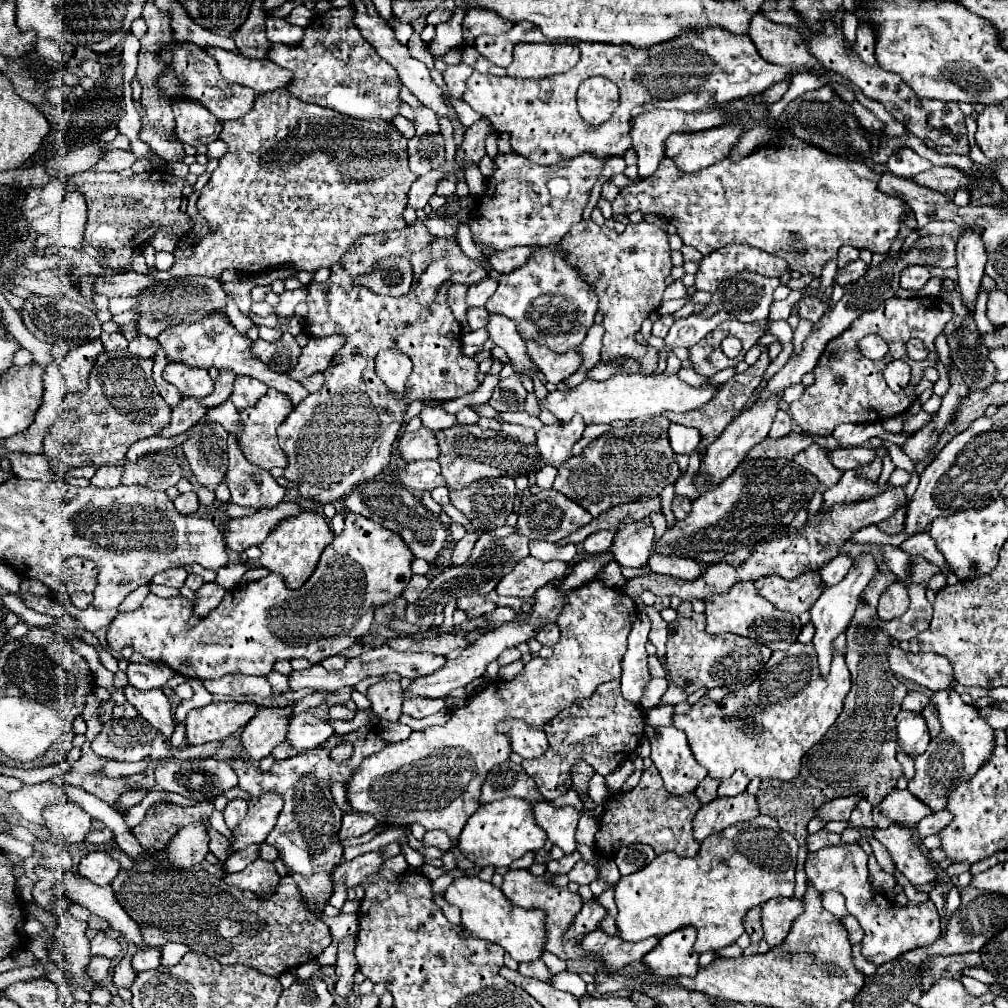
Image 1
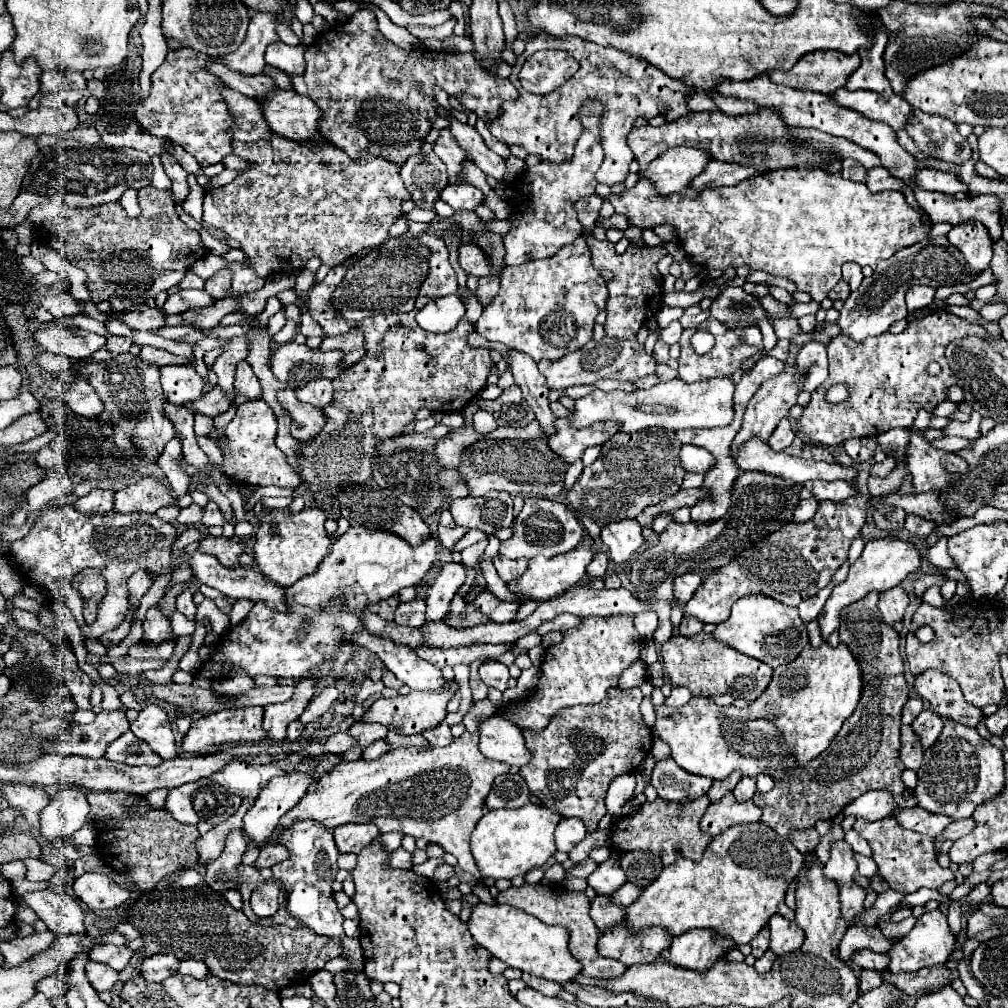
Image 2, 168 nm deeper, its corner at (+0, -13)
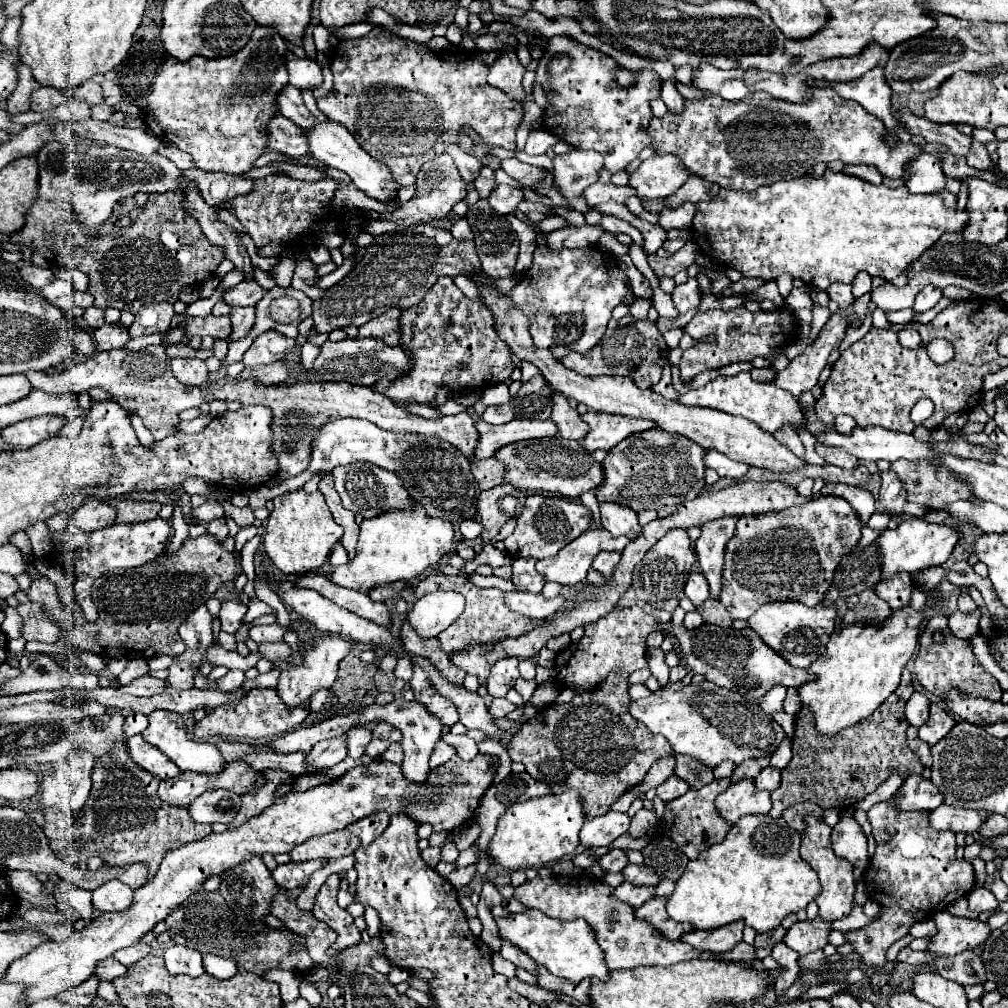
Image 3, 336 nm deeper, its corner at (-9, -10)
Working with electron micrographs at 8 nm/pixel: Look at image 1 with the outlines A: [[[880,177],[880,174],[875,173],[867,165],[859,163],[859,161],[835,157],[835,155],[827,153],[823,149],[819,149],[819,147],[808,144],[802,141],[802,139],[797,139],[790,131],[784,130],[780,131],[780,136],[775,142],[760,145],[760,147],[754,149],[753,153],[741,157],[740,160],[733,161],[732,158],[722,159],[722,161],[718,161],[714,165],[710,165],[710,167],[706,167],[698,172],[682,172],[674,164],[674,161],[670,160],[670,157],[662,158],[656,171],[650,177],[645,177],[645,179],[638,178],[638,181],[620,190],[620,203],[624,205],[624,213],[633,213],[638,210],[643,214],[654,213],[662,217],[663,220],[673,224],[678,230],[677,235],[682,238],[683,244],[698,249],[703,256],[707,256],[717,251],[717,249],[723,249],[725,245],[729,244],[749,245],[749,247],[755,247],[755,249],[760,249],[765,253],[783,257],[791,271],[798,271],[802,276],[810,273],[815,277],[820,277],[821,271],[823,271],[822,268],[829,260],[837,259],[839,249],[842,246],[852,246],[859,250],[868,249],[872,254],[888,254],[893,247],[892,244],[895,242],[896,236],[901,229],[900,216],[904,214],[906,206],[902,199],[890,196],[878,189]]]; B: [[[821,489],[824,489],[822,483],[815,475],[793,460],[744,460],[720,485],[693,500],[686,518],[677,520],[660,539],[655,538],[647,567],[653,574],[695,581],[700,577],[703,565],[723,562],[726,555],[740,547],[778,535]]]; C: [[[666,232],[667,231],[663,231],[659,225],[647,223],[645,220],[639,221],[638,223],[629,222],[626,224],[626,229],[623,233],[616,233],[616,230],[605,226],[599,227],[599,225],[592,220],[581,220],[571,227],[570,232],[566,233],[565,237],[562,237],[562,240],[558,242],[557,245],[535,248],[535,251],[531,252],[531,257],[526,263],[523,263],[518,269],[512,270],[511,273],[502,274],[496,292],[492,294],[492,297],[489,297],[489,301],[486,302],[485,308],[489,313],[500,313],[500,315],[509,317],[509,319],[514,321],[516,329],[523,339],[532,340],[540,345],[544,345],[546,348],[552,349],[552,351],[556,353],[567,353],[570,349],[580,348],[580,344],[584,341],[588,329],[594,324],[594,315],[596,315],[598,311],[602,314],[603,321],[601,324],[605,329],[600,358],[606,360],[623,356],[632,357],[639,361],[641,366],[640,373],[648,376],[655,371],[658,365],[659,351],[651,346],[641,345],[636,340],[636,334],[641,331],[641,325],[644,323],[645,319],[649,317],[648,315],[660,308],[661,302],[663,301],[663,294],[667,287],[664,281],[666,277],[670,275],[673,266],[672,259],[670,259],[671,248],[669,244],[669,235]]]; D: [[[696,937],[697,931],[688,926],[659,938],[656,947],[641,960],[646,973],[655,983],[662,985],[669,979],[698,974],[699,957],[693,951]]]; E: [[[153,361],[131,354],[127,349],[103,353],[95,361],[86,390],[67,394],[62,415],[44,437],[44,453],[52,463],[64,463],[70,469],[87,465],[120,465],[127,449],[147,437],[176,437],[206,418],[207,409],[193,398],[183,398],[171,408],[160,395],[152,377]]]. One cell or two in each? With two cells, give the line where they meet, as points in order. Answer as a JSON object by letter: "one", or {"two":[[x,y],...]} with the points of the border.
{"A":"one","B":{"two":[[653,552],[660,552],[663,555],[694,558],[702,565]]},"C":{"two":[[556,245],[564,255],[564,259],[597,297],[597,310]]},"D":"one","E":{"two":[[171,408],[169,423],[158,435]]}}

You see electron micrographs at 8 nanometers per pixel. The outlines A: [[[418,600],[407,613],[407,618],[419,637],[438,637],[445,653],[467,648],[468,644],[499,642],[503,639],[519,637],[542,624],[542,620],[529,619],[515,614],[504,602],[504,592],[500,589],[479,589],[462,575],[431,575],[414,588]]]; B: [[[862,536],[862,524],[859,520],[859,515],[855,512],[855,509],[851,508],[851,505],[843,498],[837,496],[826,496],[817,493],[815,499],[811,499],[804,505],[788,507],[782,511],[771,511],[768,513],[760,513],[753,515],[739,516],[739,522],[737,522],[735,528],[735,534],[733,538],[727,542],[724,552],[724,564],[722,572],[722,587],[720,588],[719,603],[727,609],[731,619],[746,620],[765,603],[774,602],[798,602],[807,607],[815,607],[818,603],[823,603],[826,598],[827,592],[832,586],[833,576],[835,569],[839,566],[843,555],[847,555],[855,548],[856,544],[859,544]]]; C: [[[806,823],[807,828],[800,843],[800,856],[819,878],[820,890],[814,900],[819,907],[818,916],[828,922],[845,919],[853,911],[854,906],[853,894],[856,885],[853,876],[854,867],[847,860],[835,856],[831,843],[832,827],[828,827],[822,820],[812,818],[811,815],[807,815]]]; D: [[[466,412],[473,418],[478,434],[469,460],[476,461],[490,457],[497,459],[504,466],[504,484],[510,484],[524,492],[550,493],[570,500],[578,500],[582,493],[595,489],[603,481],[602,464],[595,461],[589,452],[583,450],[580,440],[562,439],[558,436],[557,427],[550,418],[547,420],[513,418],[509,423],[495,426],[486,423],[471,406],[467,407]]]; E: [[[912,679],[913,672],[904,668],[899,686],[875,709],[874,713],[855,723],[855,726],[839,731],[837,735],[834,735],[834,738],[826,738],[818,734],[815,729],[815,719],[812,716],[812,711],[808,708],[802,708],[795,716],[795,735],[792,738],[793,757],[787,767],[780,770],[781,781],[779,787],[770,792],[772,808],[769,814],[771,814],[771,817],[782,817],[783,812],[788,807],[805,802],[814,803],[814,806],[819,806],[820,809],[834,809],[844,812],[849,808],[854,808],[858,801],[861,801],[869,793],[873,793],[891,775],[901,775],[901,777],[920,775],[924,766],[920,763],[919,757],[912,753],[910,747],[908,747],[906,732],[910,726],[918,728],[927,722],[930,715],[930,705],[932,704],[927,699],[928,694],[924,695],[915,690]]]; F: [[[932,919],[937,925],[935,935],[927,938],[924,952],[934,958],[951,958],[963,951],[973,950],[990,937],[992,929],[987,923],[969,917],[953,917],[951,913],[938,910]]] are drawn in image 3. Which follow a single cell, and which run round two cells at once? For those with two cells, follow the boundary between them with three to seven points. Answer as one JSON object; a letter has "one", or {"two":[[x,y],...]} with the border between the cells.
{"A":{"two":[[418,598],[427,592],[453,589],[464,599],[462,611],[436,636]]},"B":"one","C":"one","D":{"two":[[557,436],[509,442],[501,446],[493,454],[494,456]]},"E":{"two":[[915,691],[910,695],[903,707],[904,717],[910,725]]},"F":"one"}

